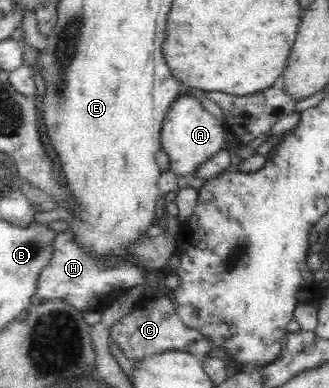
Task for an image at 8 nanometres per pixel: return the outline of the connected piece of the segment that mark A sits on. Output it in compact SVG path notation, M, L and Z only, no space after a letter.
M182 90L166 111L161 128L161 142L170 156L170 170L179 176L192 178L198 166L225 148L225 127L207 111L194 94Z

